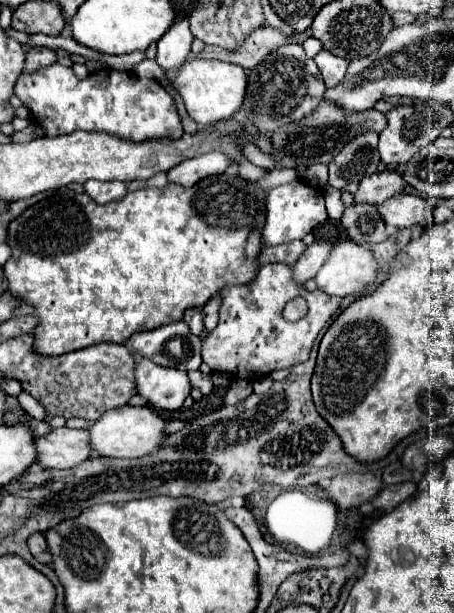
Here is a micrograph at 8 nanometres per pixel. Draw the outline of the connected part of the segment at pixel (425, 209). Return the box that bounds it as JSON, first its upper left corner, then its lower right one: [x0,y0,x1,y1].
[377,194,433,228]

